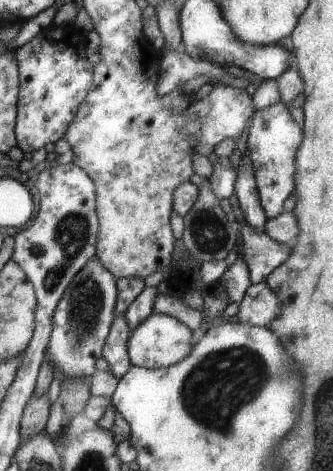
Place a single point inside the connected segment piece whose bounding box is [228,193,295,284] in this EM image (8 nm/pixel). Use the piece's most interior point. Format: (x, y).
(261, 254)

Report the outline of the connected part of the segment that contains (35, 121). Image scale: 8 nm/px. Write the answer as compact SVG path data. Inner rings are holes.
M74 25L60 26L52 28L47 26L41 29L27 43L15 49L15 60L17 60L19 71L18 85L18 114L15 120L15 140L17 147L22 152L34 152L45 144L54 143L59 140L67 130L75 112L79 108L79 103L85 94L89 92L89 82L91 82L91 69L93 64L85 58L85 32L77 30Z

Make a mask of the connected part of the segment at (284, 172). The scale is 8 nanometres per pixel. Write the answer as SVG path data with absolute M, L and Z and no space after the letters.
M275 103L251 115L249 134L245 140L247 154L253 166L257 196L267 218L281 212L281 204L293 193L295 188L295 154L301 142L302 130L298 117L283 103Z

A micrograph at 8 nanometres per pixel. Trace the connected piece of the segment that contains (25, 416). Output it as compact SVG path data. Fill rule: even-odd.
M47 394L29 397L20 418L19 423L19 444L25 442L27 438L44 432L49 408L49 398Z

